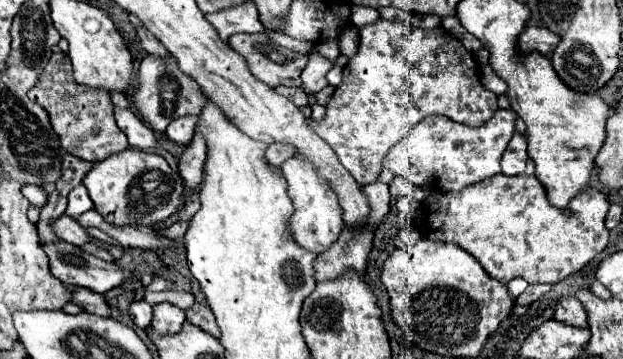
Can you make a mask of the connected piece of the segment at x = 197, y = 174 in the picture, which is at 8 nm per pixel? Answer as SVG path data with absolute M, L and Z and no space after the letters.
M197 130L195 140L187 146L187 150L179 160L179 174L185 182L185 188L195 190L203 182L203 162L205 162L205 140Z

